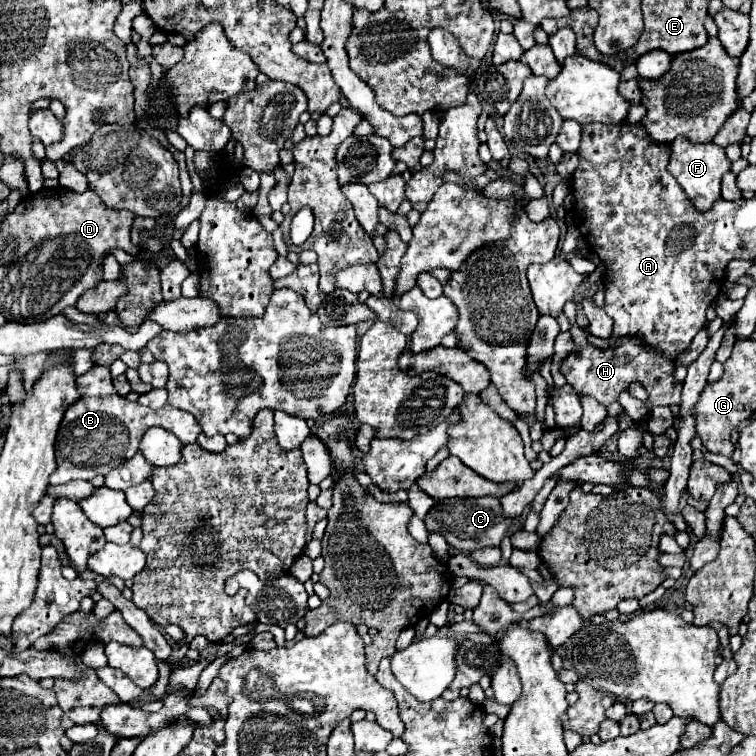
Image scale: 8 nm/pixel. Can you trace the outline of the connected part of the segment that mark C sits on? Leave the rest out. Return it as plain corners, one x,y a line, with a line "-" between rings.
477,497
477,499
437,499
427,517
425,525
429,533
439,533
447,539
447,543
461,551
461,553
473,553
475,549
483,547
495,547
501,543
505,533
509,531
513,521
505,521
501,517
501,505
497,497

